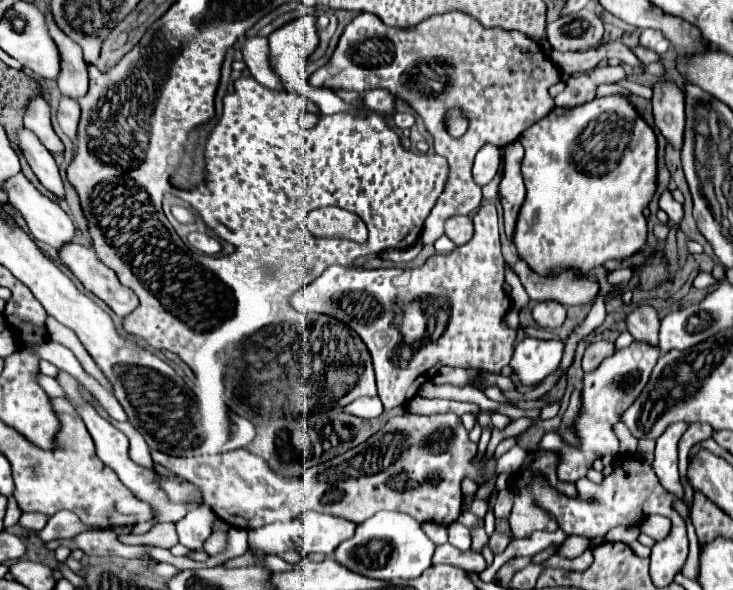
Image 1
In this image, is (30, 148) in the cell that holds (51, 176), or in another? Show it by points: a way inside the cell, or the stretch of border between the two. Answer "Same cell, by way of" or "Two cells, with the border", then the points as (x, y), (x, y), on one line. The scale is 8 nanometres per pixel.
Same cell, by way of (43, 162)

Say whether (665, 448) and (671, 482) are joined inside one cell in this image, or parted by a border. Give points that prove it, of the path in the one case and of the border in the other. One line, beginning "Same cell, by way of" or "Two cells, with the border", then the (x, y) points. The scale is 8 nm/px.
Same cell, by way of (665, 465)

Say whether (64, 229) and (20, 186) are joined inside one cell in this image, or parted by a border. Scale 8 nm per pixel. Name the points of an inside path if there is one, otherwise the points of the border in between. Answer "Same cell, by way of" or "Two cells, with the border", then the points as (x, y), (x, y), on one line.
Same cell, by way of (38, 211)

